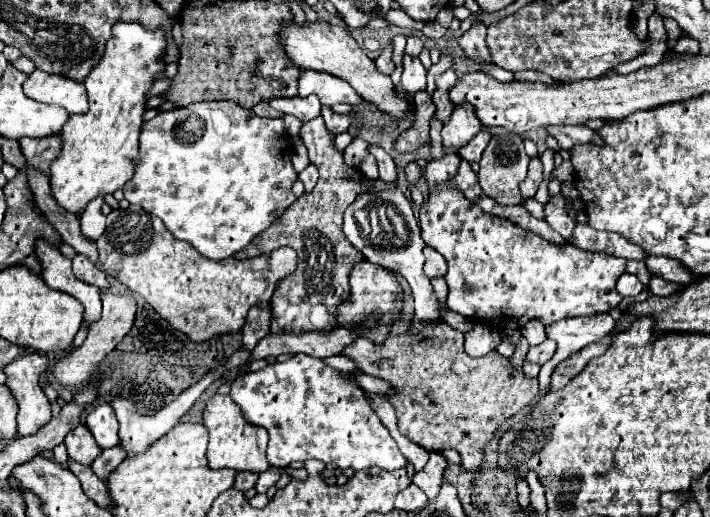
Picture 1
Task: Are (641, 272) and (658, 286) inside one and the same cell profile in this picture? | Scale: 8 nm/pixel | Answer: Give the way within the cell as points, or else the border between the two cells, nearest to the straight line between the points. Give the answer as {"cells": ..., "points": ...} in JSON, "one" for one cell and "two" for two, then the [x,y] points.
{"cells":"two","points":[[647,289],[649,285],[649,278],[651,275]]}

